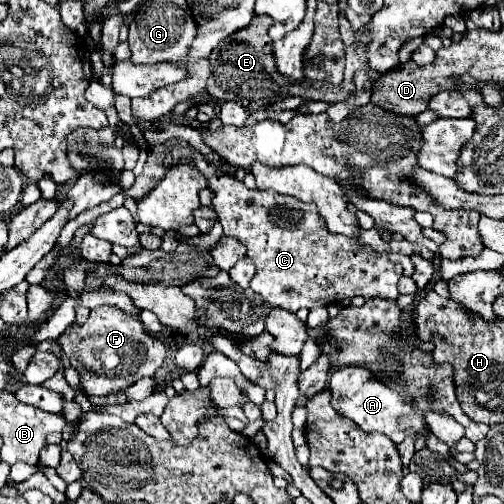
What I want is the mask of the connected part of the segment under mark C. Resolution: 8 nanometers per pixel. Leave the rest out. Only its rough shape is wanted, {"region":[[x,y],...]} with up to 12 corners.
{"region":[[204,166],[250,288],[288,312],[396,298],[402,266],[296,198]]}

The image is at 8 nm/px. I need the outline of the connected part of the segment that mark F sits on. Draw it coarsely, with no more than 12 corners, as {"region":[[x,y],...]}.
{"region":[[92,308],[58,342],[104,396],[154,376],[162,340],[136,316]]}

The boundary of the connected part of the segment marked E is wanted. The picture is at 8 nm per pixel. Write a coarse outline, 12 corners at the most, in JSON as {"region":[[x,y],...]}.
{"region":[[256,16],[210,54],[208,94],[250,112],[290,96],[336,104],[362,68],[346,46],[344,80],[288,80],[270,20]]}

